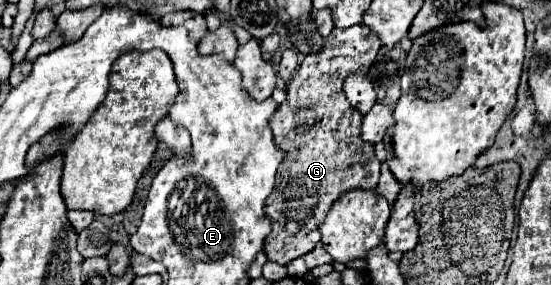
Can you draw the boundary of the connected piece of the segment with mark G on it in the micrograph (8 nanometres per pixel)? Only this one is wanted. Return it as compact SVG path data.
M364 23L354 25L350 29L334 27L332 33L324 39L322 53L306 55L300 63L294 77L286 83L286 101L278 105L276 113L270 117L270 127L274 135L274 143L280 151L286 153L282 165L276 173L276 185L270 197L266 199L264 211L272 221L272 233L264 241L264 253L268 261L288 265L296 257L306 255L316 247L320 241L318 227L324 223L326 213L330 211L332 203L346 191L352 189L374 189L380 177L380 163L374 155L374 145L360 139L360 125L362 113L356 111L342 91L342 81L354 73L368 73L370 65L374 63L378 49L382 47L378 35L370 31Z

